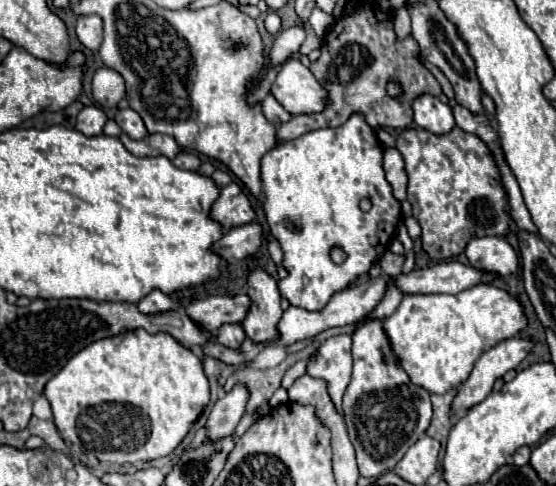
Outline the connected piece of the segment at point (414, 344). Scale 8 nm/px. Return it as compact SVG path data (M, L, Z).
M479 284L459 294L405 296L399 308L383 320L383 330L391 342L391 348L395 350L395 358L399 358L399 366L409 374L411 382L415 382L415 386L423 386L431 394L445 394L447 390L461 386L469 378L475 362L483 352L487 352L501 340L513 338L521 328L525 328L525 324L527 320L523 308L515 298L511 298L497 286Z

